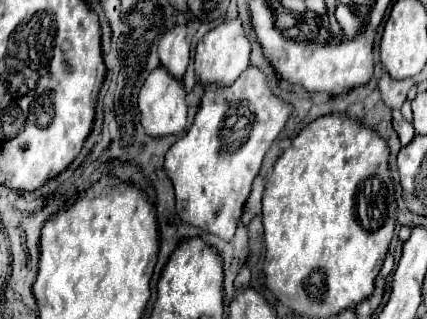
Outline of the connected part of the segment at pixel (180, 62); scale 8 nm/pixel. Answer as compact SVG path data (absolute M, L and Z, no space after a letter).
M177 24L171 30L167 30L167 34L163 34L163 38L159 40L161 64L175 78L181 78L187 70L189 56L191 56L191 46L187 42L187 26Z

